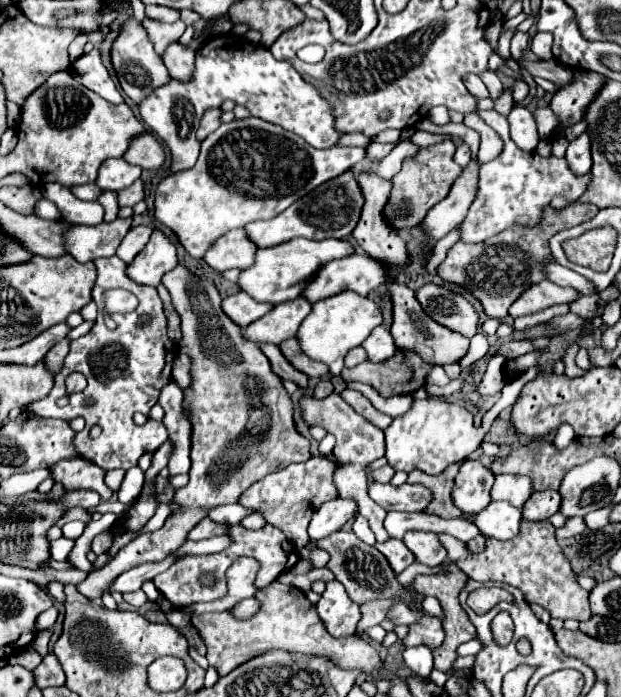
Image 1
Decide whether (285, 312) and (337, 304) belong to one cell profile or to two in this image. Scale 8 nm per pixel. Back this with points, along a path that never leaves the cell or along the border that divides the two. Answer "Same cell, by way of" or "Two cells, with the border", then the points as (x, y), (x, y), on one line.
Two cells, with the border (297, 338), (300, 325), (302, 325), (304, 319), (308, 317), (308, 315), (312, 312), (313, 304)

